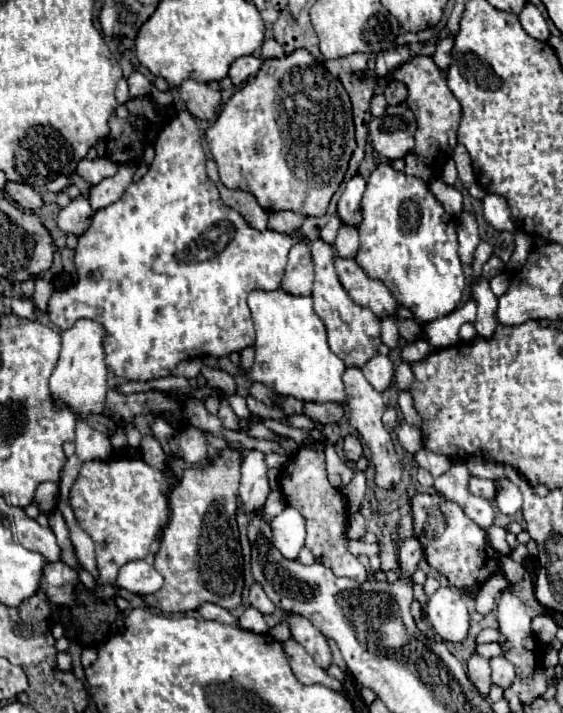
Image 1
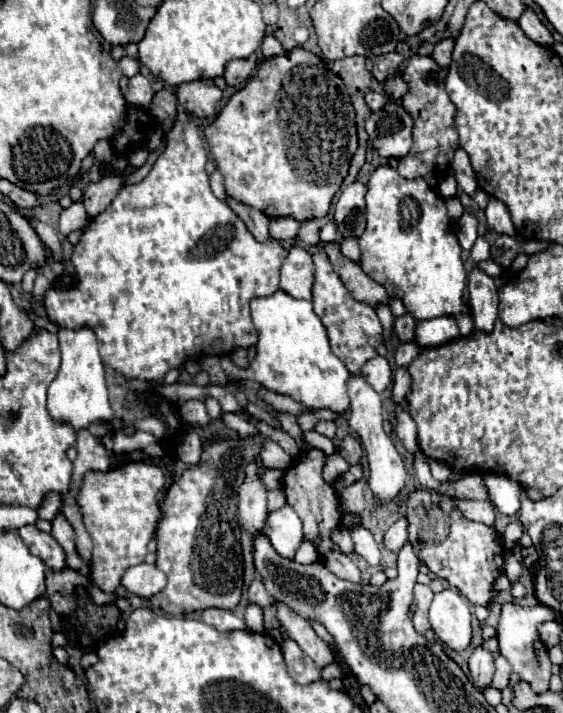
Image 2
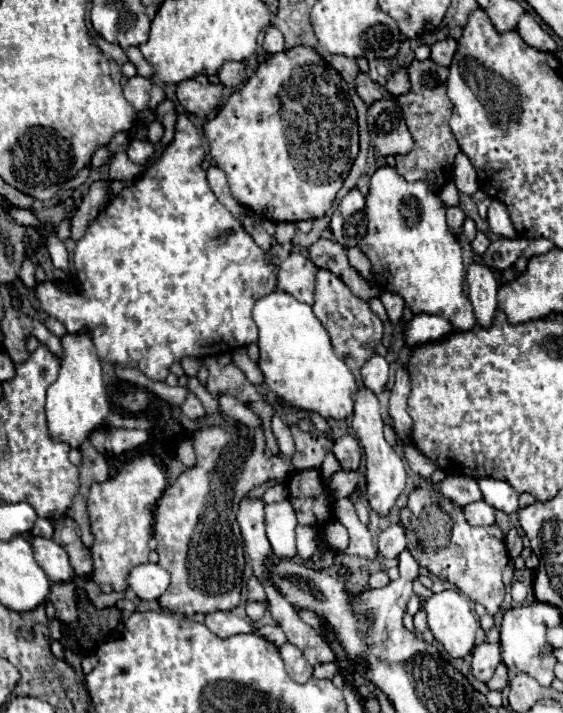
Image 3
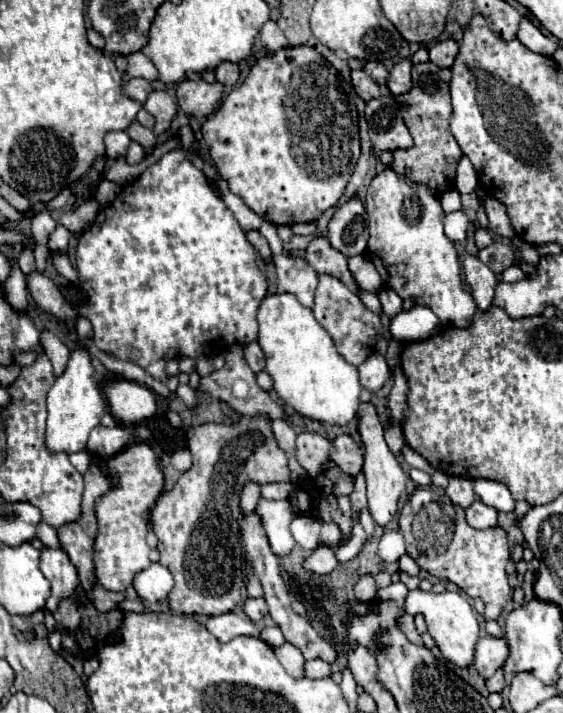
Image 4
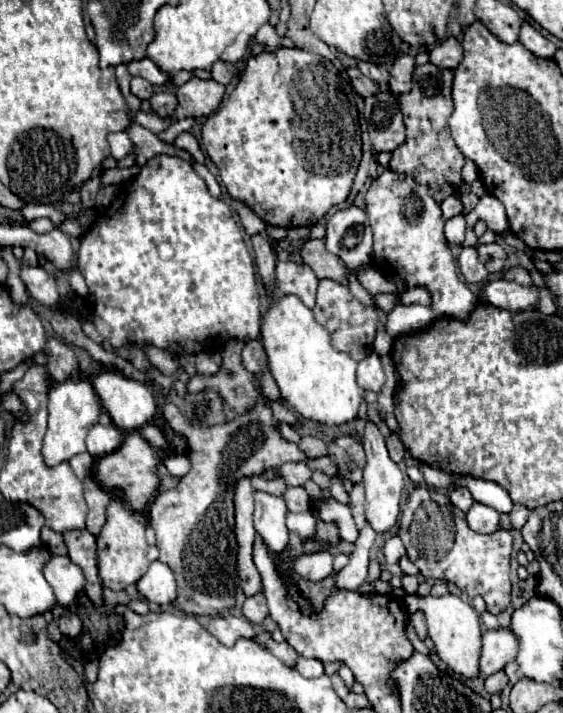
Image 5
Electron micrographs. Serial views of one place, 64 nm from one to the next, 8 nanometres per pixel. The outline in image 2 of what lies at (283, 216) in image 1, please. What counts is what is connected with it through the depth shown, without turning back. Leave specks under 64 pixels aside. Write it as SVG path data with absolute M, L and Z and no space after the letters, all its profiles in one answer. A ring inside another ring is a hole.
M272 218L270 220L270 234L276 236L278 240L292 240L298 234L302 222L294 218Z

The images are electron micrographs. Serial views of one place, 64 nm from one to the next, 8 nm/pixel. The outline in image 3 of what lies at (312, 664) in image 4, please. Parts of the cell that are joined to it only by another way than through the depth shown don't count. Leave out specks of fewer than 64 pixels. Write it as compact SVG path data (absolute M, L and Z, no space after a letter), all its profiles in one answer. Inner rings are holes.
M330 662L330 664L318 664L314 668L314 676L316 678L330 678L332 680L336 672L338 672L338 666L334 662Z

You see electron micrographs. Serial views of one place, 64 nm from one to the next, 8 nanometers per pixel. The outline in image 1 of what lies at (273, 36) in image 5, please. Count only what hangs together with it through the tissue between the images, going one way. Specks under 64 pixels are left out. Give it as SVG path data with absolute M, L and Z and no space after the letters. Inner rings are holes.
M266 40L262 44L262 58L282 58L284 56L284 50L282 46L276 42L276 40Z

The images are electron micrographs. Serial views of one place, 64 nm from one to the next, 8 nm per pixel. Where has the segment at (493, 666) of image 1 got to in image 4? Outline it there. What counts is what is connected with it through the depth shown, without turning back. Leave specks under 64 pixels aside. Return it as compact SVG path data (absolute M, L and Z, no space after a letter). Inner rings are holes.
M502 668L496 670L496 674L494 674L492 678L486 680L486 686L488 686L490 692L502 692L502 690L504 690L506 682L504 682L504 672L502 672Z

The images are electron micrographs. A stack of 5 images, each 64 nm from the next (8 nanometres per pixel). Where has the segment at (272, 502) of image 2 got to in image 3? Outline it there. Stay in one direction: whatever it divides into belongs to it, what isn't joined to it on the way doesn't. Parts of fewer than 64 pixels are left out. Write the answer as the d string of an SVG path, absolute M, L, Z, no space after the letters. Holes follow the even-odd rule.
M278 484L278 486L272 486L264 492L264 500L266 504L272 504L272 502L284 502L288 500L288 490L286 490L286 484Z

